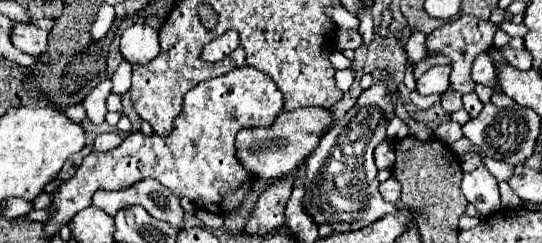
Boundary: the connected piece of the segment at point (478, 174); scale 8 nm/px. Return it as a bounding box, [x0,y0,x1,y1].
[462,166,502,218]

